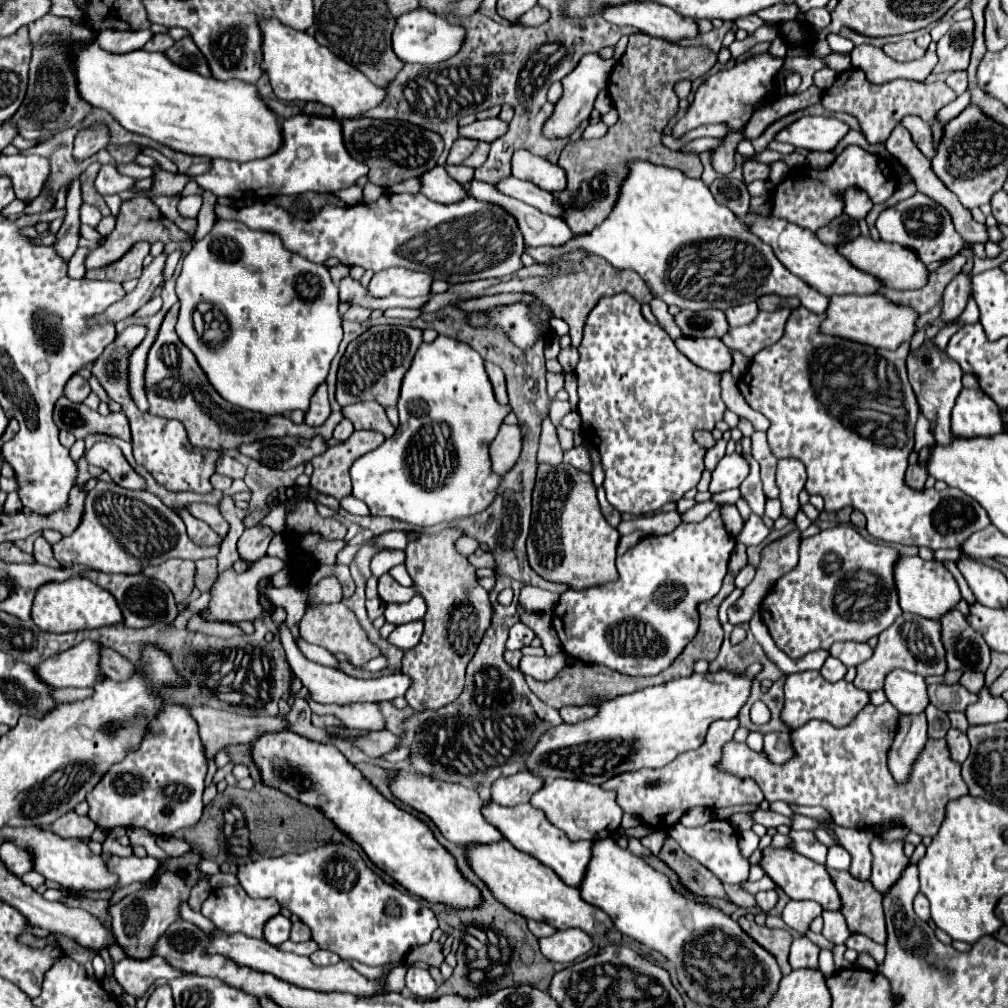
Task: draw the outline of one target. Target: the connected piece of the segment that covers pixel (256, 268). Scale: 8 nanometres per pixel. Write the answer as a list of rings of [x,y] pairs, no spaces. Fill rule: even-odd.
[[[218,218],[214,228],[202,238],[198,240],[192,250],[186,254],[184,262],[182,262],[182,272],[178,276],[178,282],[176,282],[176,294],[180,298],[180,316],[178,316],[178,324],[176,324],[176,332],[180,336],[180,340],[194,352],[198,364],[202,366],[202,370],[206,372],[210,384],[220,392],[222,398],[230,400],[230,404],[238,406],[238,408],[246,408],[246,410],[254,410],[254,412],[262,412],[262,414],[284,414],[284,412],[292,412],[292,410],[308,410],[308,404],[310,404],[310,396],[314,392],[314,388],[326,380],[326,374],[328,374],[328,368],[330,368],[330,362],[332,358],[336,356],[338,352],[338,344],[342,340],[342,320],[340,320],[340,314],[338,314],[338,286],[332,282],[328,270],[324,264],[314,264],[302,256],[298,256],[296,252],[290,252],[284,248],[282,244],[282,238],[274,232],[266,232],[266,230],[252,230],[252,228],[246,228],[246,224],[238,222],[238,220],[224,220],[224,218]],[[198,302],[210,302],[210,304],[216,304],[222,308],[222,312],[226,312],[226,320],[230,324],[230,340],[226,340],[226,344],[222,344],[222,348],[214,348],[214,352],[210,352],[210,348],[202,348],[202,344],[198,344],[198,340],[202,340],[194,326],[192,326],[192,312],[196,308]]]

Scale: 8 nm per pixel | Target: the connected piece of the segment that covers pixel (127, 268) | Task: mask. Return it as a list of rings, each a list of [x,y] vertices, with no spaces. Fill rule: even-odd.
[[[138,242],[122,260],[110,264],[108,268],[96,268],[96,270],[88,270],[84,278],[88,280],[114,280],[114,282],[128,282],[134,278],[140,278],[142,274],[142,260],[146,258],[150,250],[148,242]]]

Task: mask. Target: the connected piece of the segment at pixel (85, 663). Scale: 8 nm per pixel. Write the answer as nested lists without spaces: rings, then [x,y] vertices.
[[[84,640],[38,664],[36,676],[50,688],[90,688],[104,676],[98,668],[98,642]]]

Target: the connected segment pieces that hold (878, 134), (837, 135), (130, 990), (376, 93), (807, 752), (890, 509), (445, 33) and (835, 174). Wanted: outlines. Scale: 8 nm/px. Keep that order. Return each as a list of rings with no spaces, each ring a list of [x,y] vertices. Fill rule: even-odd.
[[[850,68],[840,72],[834,84],[822,92],[822,106],[830,112],[846,112],[854,116],[860,124],[862,134],[870,144],[882,144],[894,126],[908,114],[920,116],[926,122],[932,122],[940,108],[950,104],[956,94],[944,82],[922,82],[922,80],[904,80],[896,78],[884,84],[872,84],[860,68]]]
[[[802,116],[776,134],[778,142],[788,142],[806,150],[832,150],[848,132],[848,126],[836,118]]]
[[[124,956],[114,966],[114,978],[120,982],[124,992],[134,998],[142,996],[154,984],[154,980],[170,980],[182,974],[184,972],[168,966],[160,956],[150,956],[150,960],[130,960],[130,956]]]
[[[260,20],[260,28],[264,36],[262,68],[266,70],[274,94],[280,100],[320,102],[324,106],[330,106],[338,120],[350,120],[364,116],[370,108],[382,104],[382,98],[386,98],[384,88],[372,84],[362,72],[358,72],[354,66],[334,56],[326,46],[320,46],[306,32],[296,32],[292,28],[286,28],[278,20]]]
[[[884,702],[880,706],[868,704],[866,708],[862,708],[862,712],[858,712],[854,724],[848,724],[846,728],[834,728],[830,722],[824,720],[810,720],[802,728],[790,732],[794,756],[786,764],[774,764],[766,756],[766,752],[754,752],[752,748],[748,748],[746,742],[728,740],[726,748],[722,748],[722,760],[718,762],[718,770],[730,772],[738,778],[752,778],[760,786],[768,802],[784,800],[796,806],[822,806],[832,814],[834,824],[842,828],[874,828],[882,822],[898,820],[902,826],[920,836],[934,836],[944,820],[946,804],[968,794],[968,788],[960,776],[960,764],[952,760],[950,748],[944,738],[928,738],[922,752],[918,754],[918,760],[914,760],[912,764],[908,780],[896,782],[888,768],[888,752],[894,738],[896,720],[898,710],[894,710],[890,702]]]
[[[802,306],[792,310],[782,338],[776,344],[758,352],[758,356],[754,356],[754,360],[752,360],[748,374],[744,374],[738,382],[738,388],[740,388],[742,396],[746,398],[748,406],[754,408],[756,412],[762,412],[770,420],[770,428],[766,432],[766,436],[768,436],[768,444],[770,444],[772,454],[776,458],[790,458],[792,456],[792,458],[802,460],[806,470],[808,470],[808,482],[806,482],[808,494],[820,494],[824,498],[824,510],[826,512],[838,512],[840,508],[846,508],[846,506],[860,510],[866,516],[868,532],[874,538],[880,538],[884,542],[906,544],[906,546],[928,546],[932,550],[960,548],[962,540],[968,540],[972,536],[972,532],[990,526],[990,518],[986,516],[984,508],[974,498],[966,496],[958,488],[946,488],[946,490],[938,492],[936,488],[914,490],[914,488],[908,488],[904,484],[904,474],[906,474],[906,468],[908,468],[908,456],[914,450],[914,424],[916,424],[916,418],[918,418],[918,402],[916,402],[916,396],[910,388],[908,374],[906,374],[906,356],[908,356],[908,350],[910,350],[910,342],[902,342],[896,350],[876,350],[876,348],[870,348],[870,346],[864,346],[864,344],[856,344],[856,342],[850,342],[850,340],[820,334],[818,328],[820,328],[822,320],[824,320],[824,314],[814,314],[814,312],[810,312]]]
[[[416,8],[412,12],[402,14],[396,20],[396,28],[392,32],[392,48],[394,54],[402,62],[418,62],[418,64],[436,64],[442,60],[448,60],[460,50],[460,44],[464,40],[464,28],[456,24],[448,24],[446,18],[436,16],[432,12],[426,12],[422,8]]]
[[[846,146],[842,154],[836,156],[836,160],[824,170],[814,170],[810,166],[792,168],[786,180],[782,180],[782,184],[778,184],[774,190],[770,216],[784,218],[792,224],[816,232],[816,228],[826,226],[828,220],[834,220],[844,212],[842,192],[850,186],[864,190],[874,204],[884,204],[895,192],[897,184],[897,178],[887,166],[886,160],[876,158],[860,146]]]

